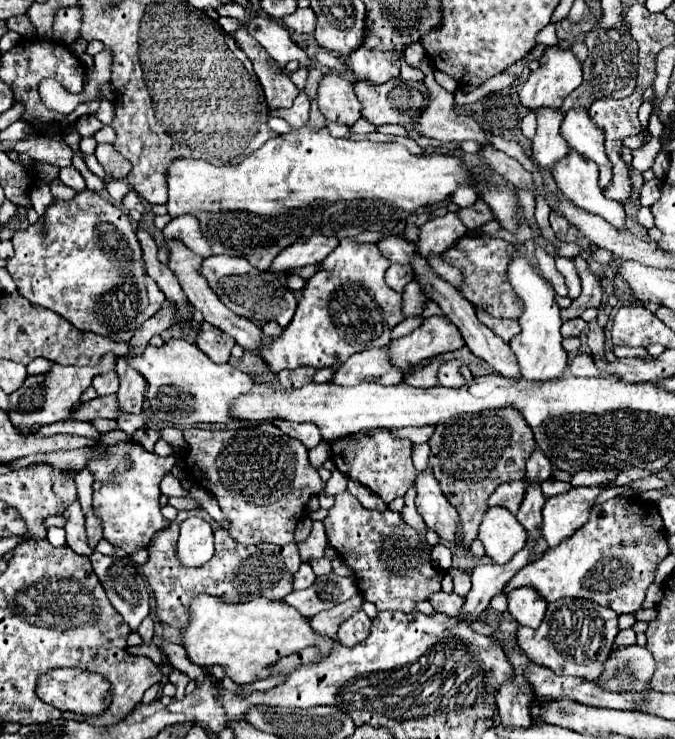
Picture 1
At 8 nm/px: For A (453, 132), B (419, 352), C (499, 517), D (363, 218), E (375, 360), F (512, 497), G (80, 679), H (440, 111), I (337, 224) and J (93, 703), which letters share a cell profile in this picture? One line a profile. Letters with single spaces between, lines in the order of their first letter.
A H
B
C
D I
E
F
G J

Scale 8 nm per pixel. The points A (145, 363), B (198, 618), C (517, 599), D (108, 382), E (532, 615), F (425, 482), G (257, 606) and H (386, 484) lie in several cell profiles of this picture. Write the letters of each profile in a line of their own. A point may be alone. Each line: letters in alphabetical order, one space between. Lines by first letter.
A
B G
C E
D
F
H

